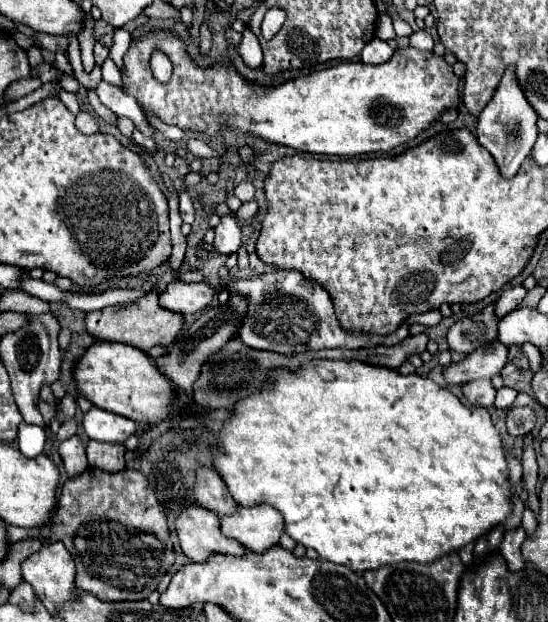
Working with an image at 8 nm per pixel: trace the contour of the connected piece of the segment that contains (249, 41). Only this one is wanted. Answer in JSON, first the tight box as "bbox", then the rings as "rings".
{"bbox":[238,29,262,69],"rings":[[[250,29],[244,31],[242,43],[238,45],[238,55],[250,69],[260,69],[262,67],[262,49],[258,45],[258,39]]]}

